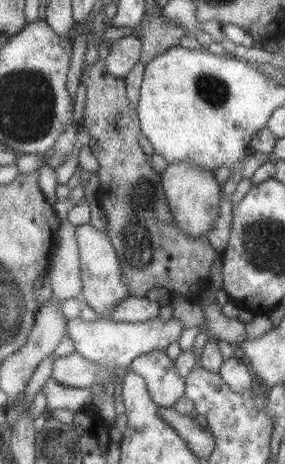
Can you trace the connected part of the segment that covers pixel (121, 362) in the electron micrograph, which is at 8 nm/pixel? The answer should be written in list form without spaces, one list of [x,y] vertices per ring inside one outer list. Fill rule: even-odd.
[[[78,316],[67,319],[65,330],[72,339],[73,351],[82,358],[95,362],[99,366],[105,366],[105,368],[115,368],[115,366],[128,368],[137,356],[153,350],[165,350],[169,344],[180,338],[185,327],[173,316],[169,319],[164,323],[159,317],[141,322],[114,322],[100,316],[92,321],[84,321],[82,317]]]

